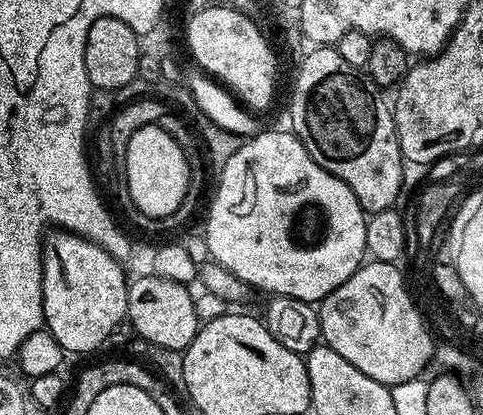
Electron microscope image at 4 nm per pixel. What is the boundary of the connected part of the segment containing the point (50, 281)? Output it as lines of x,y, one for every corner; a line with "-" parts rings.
54,229
49,232
42,240
42,318
45,330
50,332
52,337
61,345
63,352
70,351
94,351
101,343
105,344
109,340
112,329
117,323
123,322
127,318
126,314
126,293
128,290
128,278
122,272
123,264
117,259
113,259
105,249
98,243
90,239
85,239
83,235
73,235
70,231

